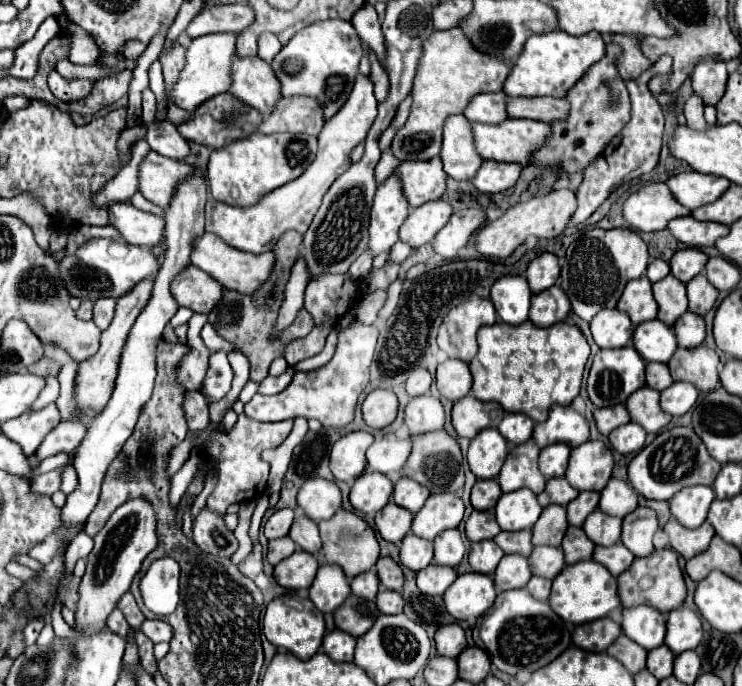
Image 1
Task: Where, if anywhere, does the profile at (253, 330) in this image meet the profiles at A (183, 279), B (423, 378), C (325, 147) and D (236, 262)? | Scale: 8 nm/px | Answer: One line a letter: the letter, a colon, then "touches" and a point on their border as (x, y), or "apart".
A: touches (218, 303)
B: apart
C: touches (284, 233)
D: touches (264, 281)

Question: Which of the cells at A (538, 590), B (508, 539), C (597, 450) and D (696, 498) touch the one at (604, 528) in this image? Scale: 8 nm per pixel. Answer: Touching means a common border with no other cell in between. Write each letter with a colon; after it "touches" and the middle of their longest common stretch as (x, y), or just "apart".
A: apart
B: apart
C: apart
D: apart

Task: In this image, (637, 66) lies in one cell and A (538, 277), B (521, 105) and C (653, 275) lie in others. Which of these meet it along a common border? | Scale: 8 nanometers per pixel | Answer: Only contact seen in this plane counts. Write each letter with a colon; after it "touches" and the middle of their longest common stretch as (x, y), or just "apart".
A: apart
B: apart
C: apart

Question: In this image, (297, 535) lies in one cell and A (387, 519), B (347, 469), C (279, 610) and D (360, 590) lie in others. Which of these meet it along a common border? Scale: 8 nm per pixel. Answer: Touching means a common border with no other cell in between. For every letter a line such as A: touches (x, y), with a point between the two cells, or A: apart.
A: apart
B: apart
C: apart
D: apart

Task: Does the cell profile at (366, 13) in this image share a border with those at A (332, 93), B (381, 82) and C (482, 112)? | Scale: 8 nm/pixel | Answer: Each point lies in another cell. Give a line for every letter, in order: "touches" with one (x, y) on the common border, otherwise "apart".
A: touches (358, 35)
B: touches (378, 62)
C: apart

